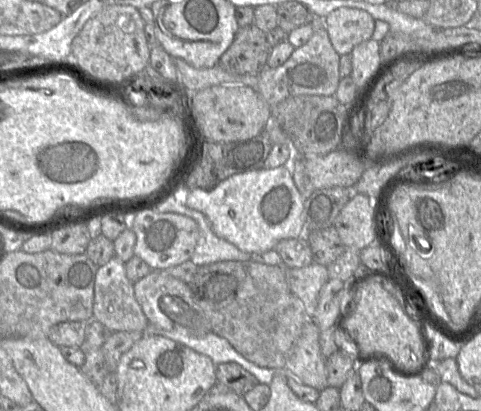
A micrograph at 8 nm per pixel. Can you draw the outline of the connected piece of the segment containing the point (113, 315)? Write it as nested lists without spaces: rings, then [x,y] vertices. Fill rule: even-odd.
[[[113,256],[96,272],[93,318],[112,333],[119,331],[143,332],[148,324],[148,320],[135,298],[133,284],[126,276],[125,263],[117,256]]]

